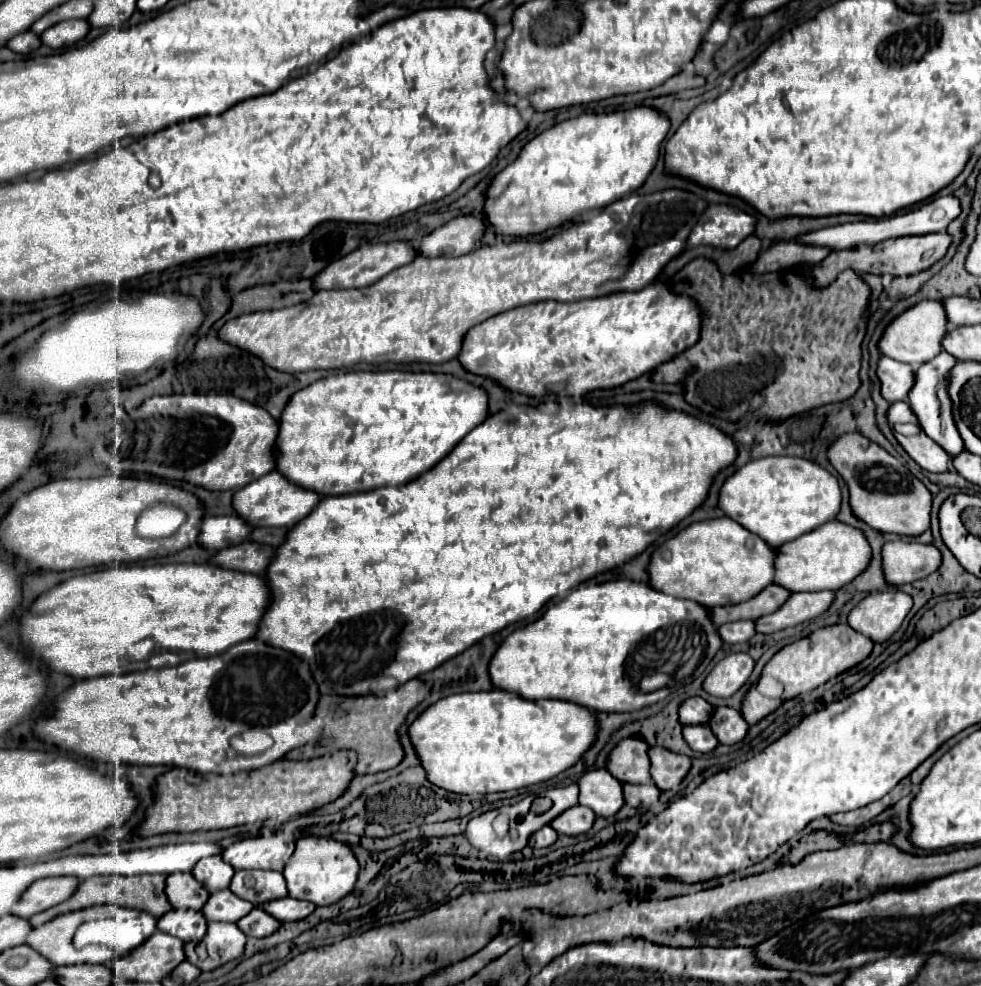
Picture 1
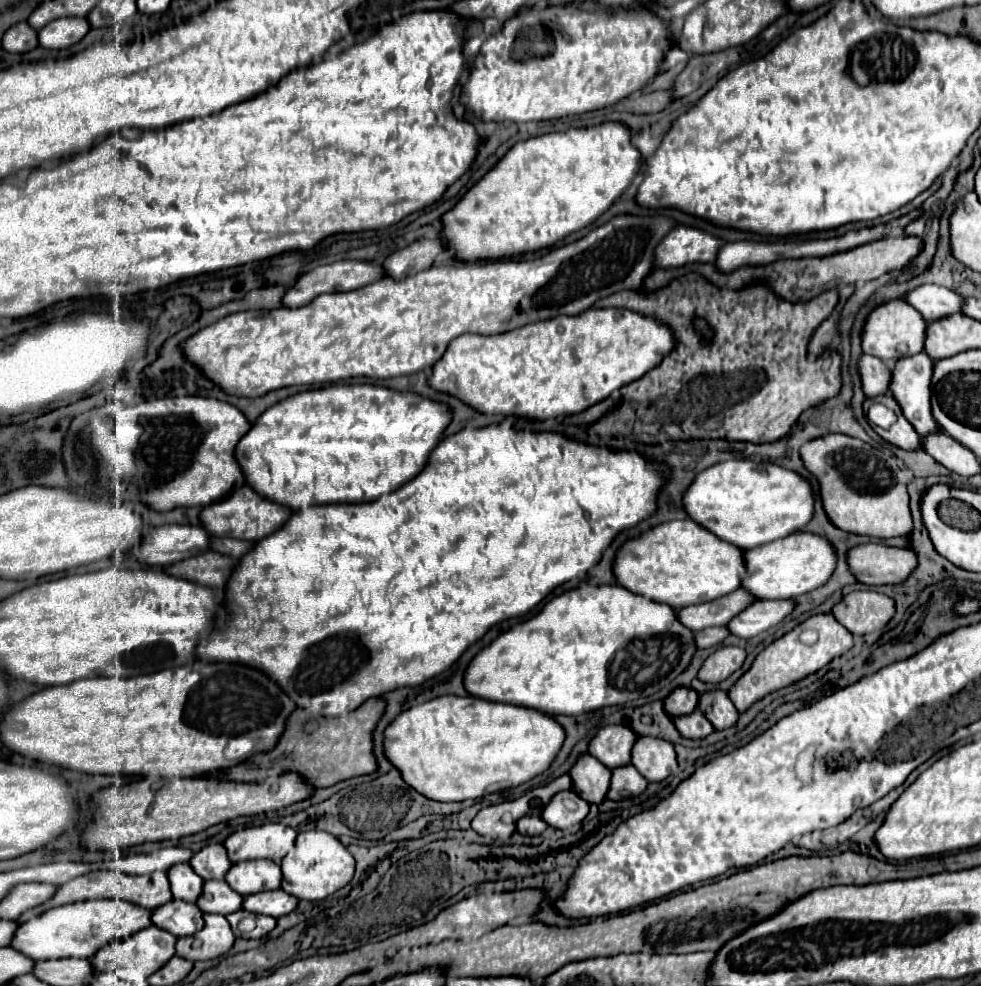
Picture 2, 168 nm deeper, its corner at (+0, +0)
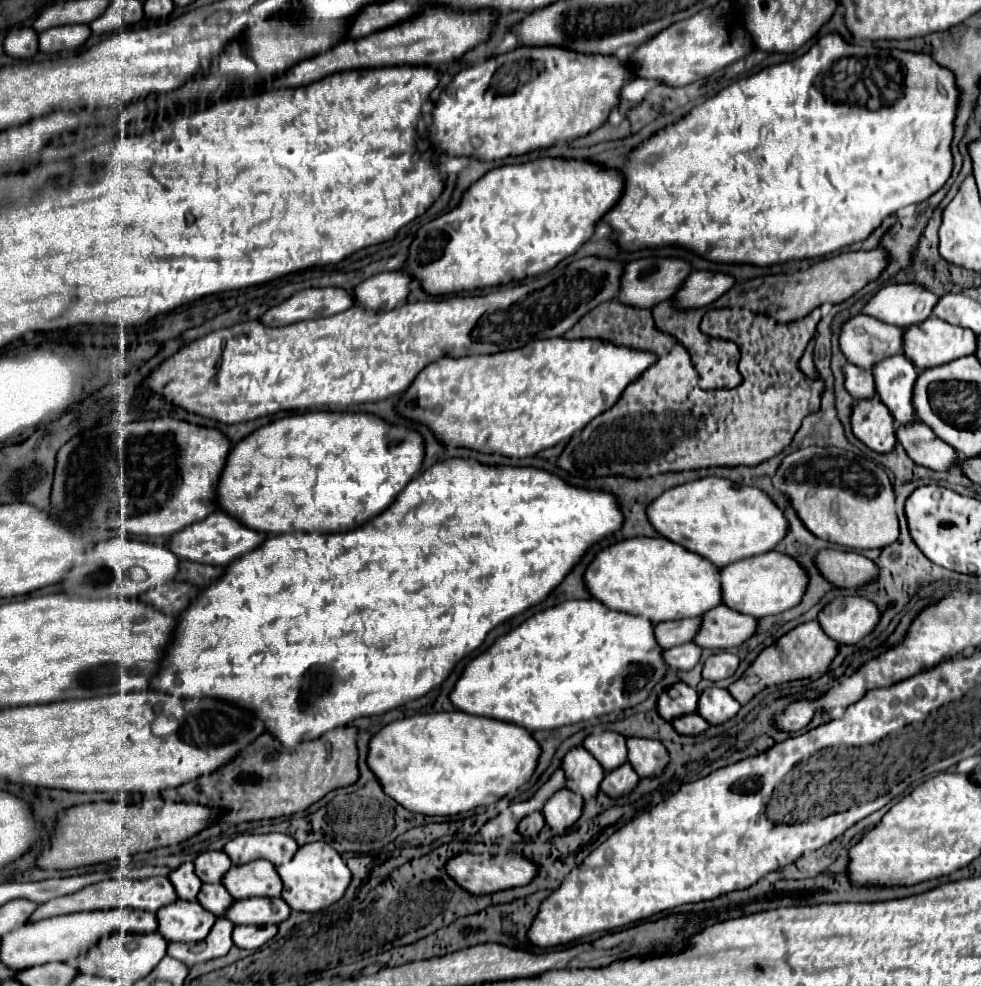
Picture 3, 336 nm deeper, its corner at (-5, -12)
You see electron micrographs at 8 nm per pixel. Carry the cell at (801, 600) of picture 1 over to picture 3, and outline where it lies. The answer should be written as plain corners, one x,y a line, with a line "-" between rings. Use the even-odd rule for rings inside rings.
717,605
703,615
703,633
693,643
709,649
731,649
743,645
757,633
759,619
743,615
727,605

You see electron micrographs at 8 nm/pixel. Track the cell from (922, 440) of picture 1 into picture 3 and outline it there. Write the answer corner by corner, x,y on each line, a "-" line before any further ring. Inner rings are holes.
879,399
857,401
851,413
855,437
877,453
891,453
897,445
895,419

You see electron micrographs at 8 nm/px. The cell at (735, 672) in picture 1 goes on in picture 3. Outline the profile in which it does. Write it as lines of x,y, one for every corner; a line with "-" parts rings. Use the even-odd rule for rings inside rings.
723,651
723,653
711,655
703,665
703,679
707,681
727,679
737,671
737,667
739,667
739,657
733,653

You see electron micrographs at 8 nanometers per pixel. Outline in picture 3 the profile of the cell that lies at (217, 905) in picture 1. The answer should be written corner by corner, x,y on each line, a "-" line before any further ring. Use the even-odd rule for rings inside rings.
217,883
217,885
203,885
197,901
203,905
203,909
213,913
215,917
225,917
235,899
227,893
227,889
221,883

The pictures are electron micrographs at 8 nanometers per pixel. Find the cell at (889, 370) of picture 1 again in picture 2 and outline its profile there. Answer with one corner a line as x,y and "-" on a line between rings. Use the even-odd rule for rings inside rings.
860,355
858,373
862,381
862,391
866,397
878,397
878,395
888,393
892,373
890,373
890,367
882,363
878,357

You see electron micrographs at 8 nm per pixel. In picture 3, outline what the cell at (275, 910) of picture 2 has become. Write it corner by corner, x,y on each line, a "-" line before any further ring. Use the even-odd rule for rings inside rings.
251,897
235,901
235,909
227,915
235,925
279,925
287,921
291,907
279,897

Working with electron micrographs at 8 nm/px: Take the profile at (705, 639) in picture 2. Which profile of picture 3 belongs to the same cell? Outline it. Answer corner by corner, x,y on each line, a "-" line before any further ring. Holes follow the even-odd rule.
687,643
687,645
677,645
675,649
667,649
667,663
673,665
673,669
689,671
699,663
701,657
701,647

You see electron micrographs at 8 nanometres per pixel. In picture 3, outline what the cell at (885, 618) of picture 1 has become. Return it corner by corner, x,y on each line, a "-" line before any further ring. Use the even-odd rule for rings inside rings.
859,595
837,597
819,613
823,631
843,645
859,643
879,625
879,621
881,613
877,605

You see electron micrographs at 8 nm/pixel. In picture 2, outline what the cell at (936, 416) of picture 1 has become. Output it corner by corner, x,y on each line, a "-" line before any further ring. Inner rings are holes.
922,351
914,357
902,357
902,361
896,361
892,367
892,379
890,379
890,393
898,401
904,417
910,421
910,425
916,429
920,437
926,437
934,431
938,431
938,425
930,413
930,377
932,377
934,361

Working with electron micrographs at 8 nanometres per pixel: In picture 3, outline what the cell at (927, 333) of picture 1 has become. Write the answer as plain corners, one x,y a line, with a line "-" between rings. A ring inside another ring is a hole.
857,315
843,325
841,331
841,351
849,363
861,369
873,369
879,361
893,355
873,355
873,341
889,345
889,353
903,351
903,329
897,325
883,323
871,315

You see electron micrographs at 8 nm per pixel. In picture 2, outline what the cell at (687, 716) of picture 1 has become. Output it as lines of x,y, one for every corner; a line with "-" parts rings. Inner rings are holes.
676,687
664,699
664,707
666,713
670,713
670,717
688,715
696,709
696,705
698,705
698,693
692,687

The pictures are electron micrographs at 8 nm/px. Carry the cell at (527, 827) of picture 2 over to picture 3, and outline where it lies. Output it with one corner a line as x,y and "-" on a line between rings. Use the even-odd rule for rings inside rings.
531,813
529,817
525,817
521,823
519,823
519,833
523,837
535,837
539,835
539,831
543,829
545,825
545,819
543,819
543,813

